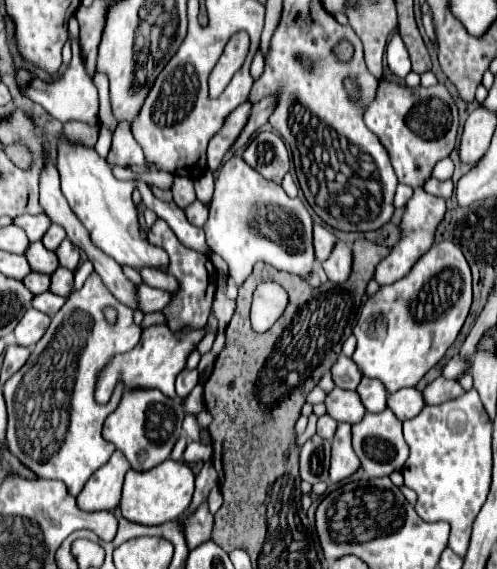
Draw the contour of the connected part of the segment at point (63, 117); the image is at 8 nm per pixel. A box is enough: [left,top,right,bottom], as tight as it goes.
[18,39,98,123]

